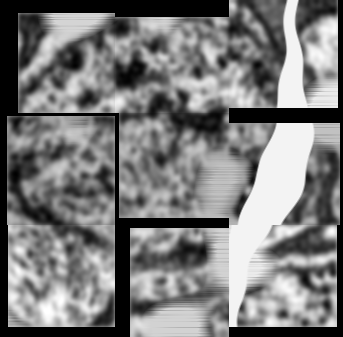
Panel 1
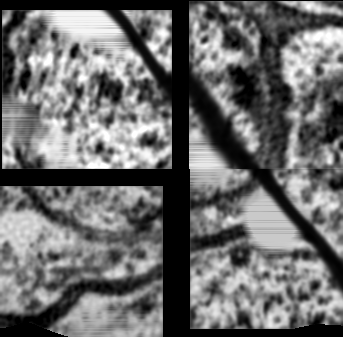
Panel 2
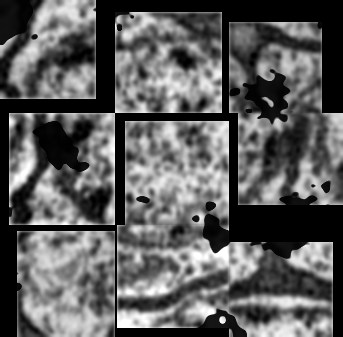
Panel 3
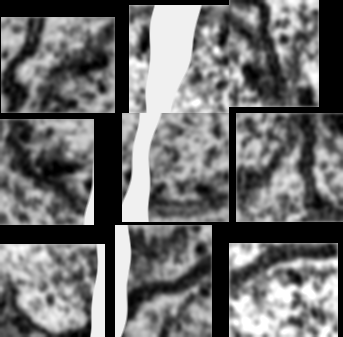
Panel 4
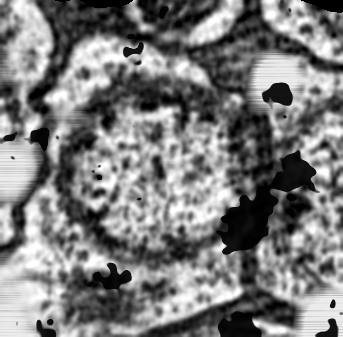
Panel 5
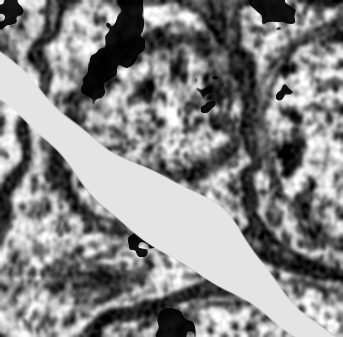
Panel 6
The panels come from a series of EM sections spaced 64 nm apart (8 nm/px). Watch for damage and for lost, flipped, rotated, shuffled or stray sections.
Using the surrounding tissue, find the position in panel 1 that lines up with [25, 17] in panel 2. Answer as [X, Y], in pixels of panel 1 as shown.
[23, 80]

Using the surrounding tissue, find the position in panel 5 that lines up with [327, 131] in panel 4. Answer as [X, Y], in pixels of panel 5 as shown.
[288, 219]

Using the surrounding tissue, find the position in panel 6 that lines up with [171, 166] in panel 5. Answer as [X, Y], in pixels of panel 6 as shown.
[168, 115]

